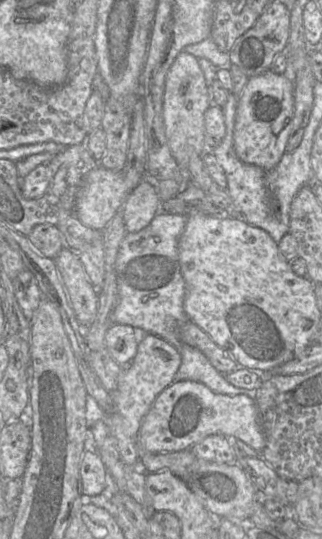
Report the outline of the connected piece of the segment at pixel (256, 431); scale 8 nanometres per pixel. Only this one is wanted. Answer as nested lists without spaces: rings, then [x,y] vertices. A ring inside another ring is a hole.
[[[181,380],[166,387],[156,398],[142,421],[138,446],[149,453],[183,451],[213,434],[232,435],[262,452],[265,438],[255,399],[245,394],[215,393],[201,382]]]

